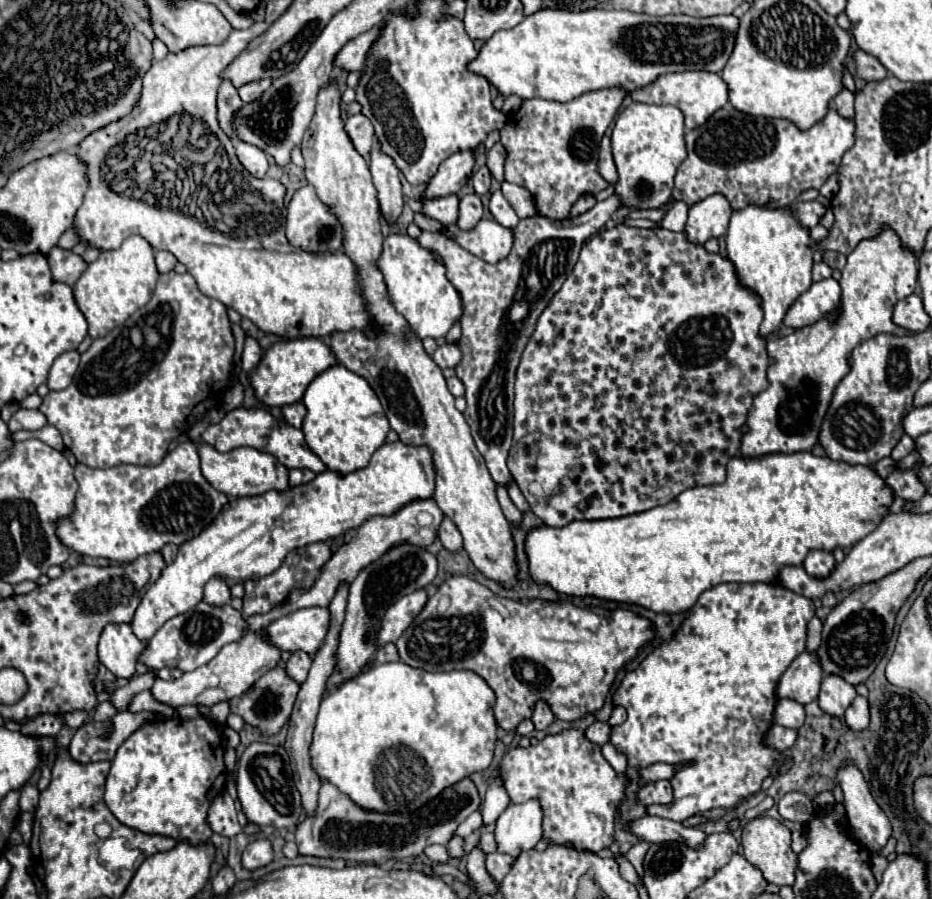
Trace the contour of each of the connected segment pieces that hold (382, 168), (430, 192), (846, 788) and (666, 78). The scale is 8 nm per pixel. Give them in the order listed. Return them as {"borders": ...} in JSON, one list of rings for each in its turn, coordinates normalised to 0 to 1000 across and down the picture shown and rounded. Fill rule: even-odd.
{"borders":[[[[402,161],[398,168],[396,186],[400,195],[400,206],[407,215],[409,237],[417,248],[422,248],[430,239],[430,230],[432,230],[428,188],[426,184],[422,184],[422,177],[415,170],[409,170],[407,161]]],[[[495,168],[495,170],[484,172],[471,184],[471,190],[462,197],[452,219],[454,221],[456,219],[480,219],[484,215],[490,215],[501,204],[508,190],[508,184],[510,184],[508,168]]],[[[909,849],[900,858],[900,871],[907,882],[907,904],[913,922],[930,944],[945,944],[956,931],[956,918],[950,904],[945,904],[945,898],[937,891],[924,858]]],[[[735,79],[735,81],[709,83],[703,92],[698,92],[698,95],[686,99],[686,101],[679,101],[677,108],[679,108],[679,112],[729,119],[735,128],[735,143],[741,146],[741,143],[754,139],[769,121],[776,121],[776,117],[780,115],[780,95],[778,95],[778,90],[774,88],[771,81]]]]}

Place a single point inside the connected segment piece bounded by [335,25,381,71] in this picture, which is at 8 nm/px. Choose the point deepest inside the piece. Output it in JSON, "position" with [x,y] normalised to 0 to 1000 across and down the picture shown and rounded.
{"position":[378,63]}

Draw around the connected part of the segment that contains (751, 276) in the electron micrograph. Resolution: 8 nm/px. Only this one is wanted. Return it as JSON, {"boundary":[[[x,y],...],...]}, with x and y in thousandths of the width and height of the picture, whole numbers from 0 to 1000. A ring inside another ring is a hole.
{"boundary":[[[804,228],[789,235],[780,257],[780,286],[789,295],[793,317],[806,321],[817,333],[821,348],[817,359],[817,375],[827,375],[836,368],[842,348],[864,321],[870,319],[872,268],[868,257],[857,253],[847,232],[817,232]]]}

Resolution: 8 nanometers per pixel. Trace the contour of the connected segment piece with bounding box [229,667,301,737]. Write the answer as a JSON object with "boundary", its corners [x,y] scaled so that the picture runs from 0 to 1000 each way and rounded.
{"boundary":[[[295,742],[295,744],[291,744],[289,749],[284,749],[284,751],[267,766],[267,771],[263,769],[261,773],[250,775],[250,778],[246,780],[246,784],[248,784],[248,791],[254,793],[256,798],[261,798],[261,802],[263,802],[265,806],[274,809],[280,818],[291,820],[291,818],[297,818],[297,815],[304,811],[304,806],[310,802],[321,766],[323,766],[323,762],[321,762],[317,755],[312,755],[306,744]]]}

